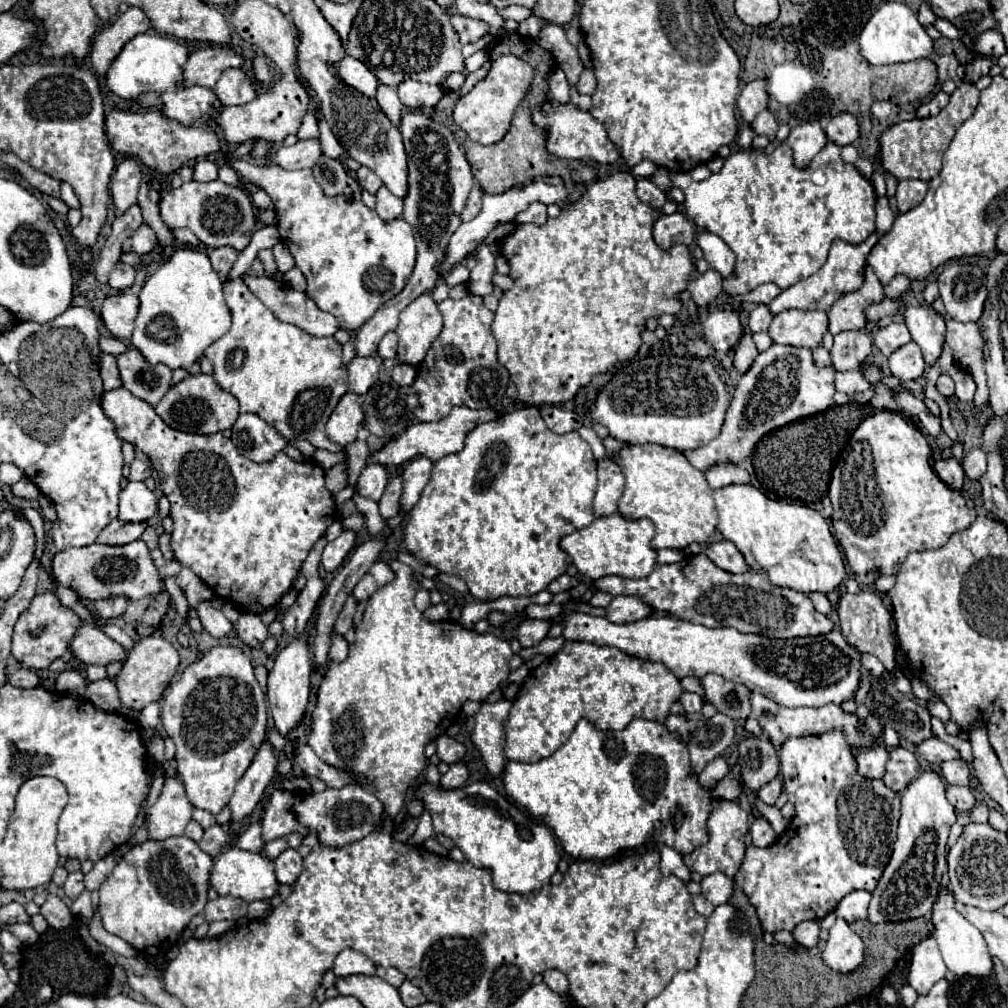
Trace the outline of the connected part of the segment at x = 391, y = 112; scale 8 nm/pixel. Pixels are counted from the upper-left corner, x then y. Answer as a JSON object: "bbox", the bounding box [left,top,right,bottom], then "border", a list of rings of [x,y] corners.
{"bbox":[376,85,404,125],"border":[[[378,85],[376,101],[378,101],[380,109],[386,113],[386,117],[388,117],[394,125],[400,125],[404,105],[400,103],[400,99],[398,99],[398,95],[396,95],[396,89],[392,89],[392,87],[388,87],[388,85]]]}

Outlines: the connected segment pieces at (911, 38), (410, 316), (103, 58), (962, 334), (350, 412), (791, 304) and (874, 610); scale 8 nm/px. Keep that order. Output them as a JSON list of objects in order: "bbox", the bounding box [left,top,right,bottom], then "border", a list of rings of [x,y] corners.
[{"bbox":[860,3,932,65],"border":[[[884,3],[880,5],[866,27],[860,33],[860,53],[872,65],[892,65],[902,61],[914,61],[920,57],[930,57],[932,39],[918,23],[916,13],[906,3]]]},{"bbox":[396,293,442,365],"border":[[[430,293],[416,297],[402,313],[396,327],[398,335],[398,361],[418,365],[430,343],[442,331],[442,315]]]},{"bbox":[90,7,150,75],"border":[[[130,7],[126,13],[122,13],[108,29],[104,29],[92,43],[90,49],[90,61],[98,75],[106,75],[110,63],[116,59],[116,55],[122,51],[126,41],[136,37],[138,33],[150,31],[150,19],[140,7]]]},{"bbox":[946,319,988,407],"border":[[[954,319],[946,321],[946,341],[954,351],[956,363],[970,371],[974,377],[978,391],[974,395],[974,405],[986,407],[988,403],[988,387],[986,387],[986,373],[984,373],[984,359],[982,359],[982,335],[976,323],[958,323]]]},{"bbox":[326,393,364,447],"border":[[[344,393],[326,423],[326,435],[340,447],[356,441],[356,431],[364,421],[364,411],[356,393]]]},{"bbox":[768,231,878,315],"border":[[[878,231],[870,233],[868,239],[864,239],[862,243],[858,245],[852,245],[848,241],[842,241],[842,239],[836,239],[830,247],[830,253],[828,253],[828,259],[826,263],[822,265],[822,269],[818,273],[814,273],[812,277],[806,277],[802,281],[798,281],[796,285],[784,289],[768,307],[770,311],[776,315],[780,311],[786,311],[786,309],[818,309],[818,311],[830,311],[832,303],[836,299],[840,299],[842,295],[846,293],[852,293],[856,289],[862,287],[862,271],[864,271],[864,261],[866,261],[866,255],[870,253],[870,249],[876,245],[878,241]]]},{"bbox":[838,589,912,694],"border":[[[860,589],[858,593],[850,595],[848,591],[842,591],[840,599],[838,599],[838,621],[840,621],[842,635],[846,637],[846,641],[850,645],[854,645],[860,653],[876,655],[885,669],[888,669],[890,673],[894,673],[895,685],[898,691],[905,694],[912,692],[911,680],[900,671],[898,663],[896,663],[896,637],[894,629],[892,629],[892,615],[884,607],[878,593]]]}]

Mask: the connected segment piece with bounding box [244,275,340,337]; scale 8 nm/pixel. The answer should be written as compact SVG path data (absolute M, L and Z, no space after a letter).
M244 275L244 279L246 279L246 285L250 287L250 291L252 291L280 321L290 323L290 325L296 325L296 327L300 327L302 331L306 331L306 333L310 333L310 335L314 335L314 337L332 337L332 335L340 329L336 317L330 315L330 313L326 313L326 311L322 311L322 309L318 309L316 303L314 303L312 299L308 299L304 293L292 291L292 289L284 287L280 281L270 279L270 277Z

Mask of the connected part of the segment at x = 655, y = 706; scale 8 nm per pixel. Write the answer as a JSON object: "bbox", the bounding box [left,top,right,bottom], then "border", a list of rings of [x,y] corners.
{"bbox":[504,641,682,763],"border":[[[566,641],[560,653],[546,659],[522,683],[522,689],[512,703],[512,709],[506,721],[504,755],[506,759],[526,761],[526,763],[550,757],[556,749],[560,749],[568,741],[570,733],[574,731],[580,719],[588,719],[600,731],[622,731],[632,719],[638,719],[638,717],[664,723],[666,717],[670,715],[672,703],[676,703],[680,695],[682,695],[680,681],[662,663],[630,657],[616,647],[606,647],[606,645],[598,647],[592,643]]]}

